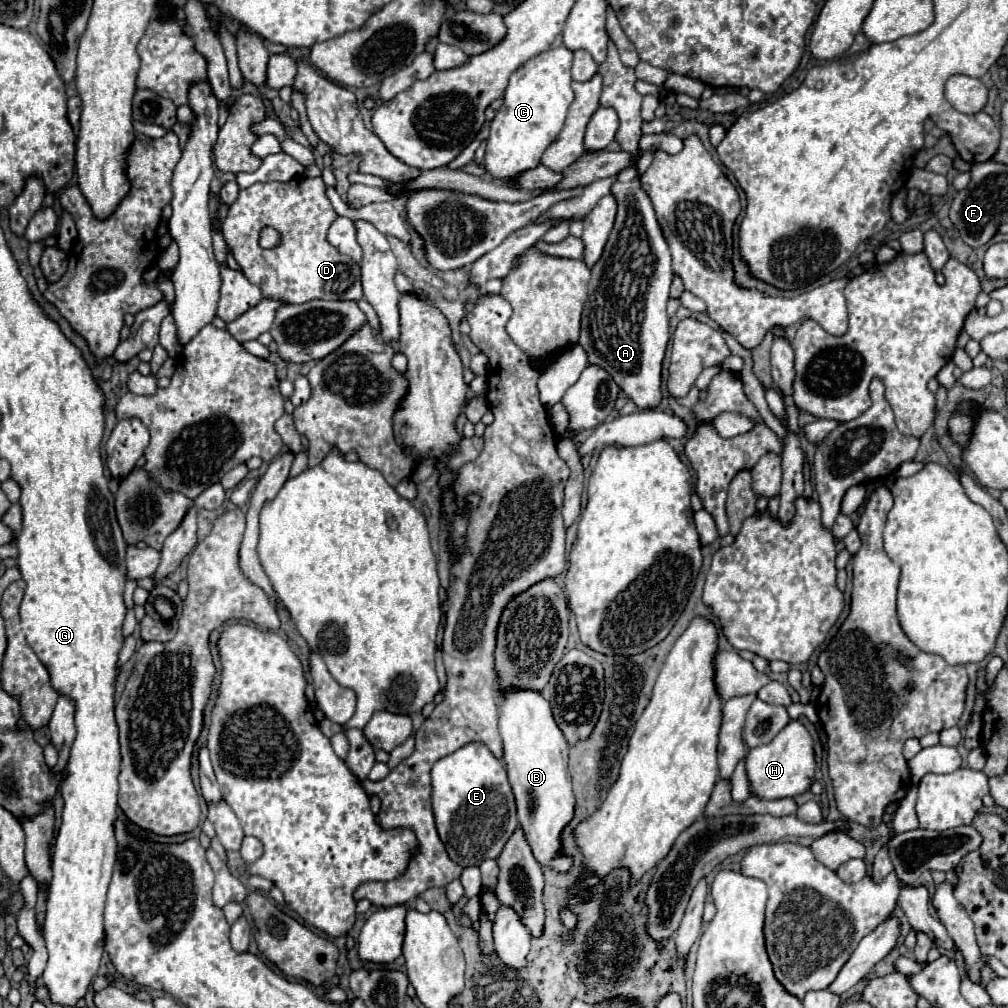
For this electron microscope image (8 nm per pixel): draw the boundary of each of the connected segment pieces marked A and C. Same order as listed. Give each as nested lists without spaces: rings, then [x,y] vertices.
[[[635,163],[617,173],[617,183],[613,183],[611,195],[617,199],[617,219],[601,259],[591,269],[589,299],[583,307],[579,343],[581,347],[585,347],[589,365],[605,367],[605,371],[609,371],[619,389],[627,393],[627,397],[633,399],[639,409],[651,409],[661,401],[661,363],[669,341],[669,317],[665,309],[673,279],[671,253],[657,223],[653,205],[645,189],[641,187],[641,175]]]
[[[561,45],[557,49],[547,49],[535,55],[517,71],[513,71],[503,97],[503,107],[491,121],[491,133],[487,139],[483,165],[491,177],[507,181],[521,171],[539,165],[543,151],[559,135],[567,117],[567,109],[573,101],[571,63],[573,53]]]

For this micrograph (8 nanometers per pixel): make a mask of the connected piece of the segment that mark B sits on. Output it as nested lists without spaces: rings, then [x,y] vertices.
[[[501,689],[497,691],[497,707],[503,759],[517,801],[519,825],[533,851],[533,857],[541,865],[567,871],[571,867],[571,859],[559,853],[559,835],[573,819],[575,809],[575,795],[571,791],[571,779],[567,771],[569,745],[551,715],[549,701],[539,691]]]

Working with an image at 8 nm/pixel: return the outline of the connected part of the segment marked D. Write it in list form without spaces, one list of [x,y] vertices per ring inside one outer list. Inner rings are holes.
[[[299,177],[287,183],[269,181],[239,191],[221,231],[235,261],[241,265],[243,275],[261,287],[263,297],[291,305],[301,305],[313,299],[359,301],[363,299],[359,265],[351,257],[341,255],[325,237],[335,215],[337,213],[325,195],[325,183],[321,177]],[[263,225],[271,225],[283,235],[279,247],[259,247],[257,241]]]

